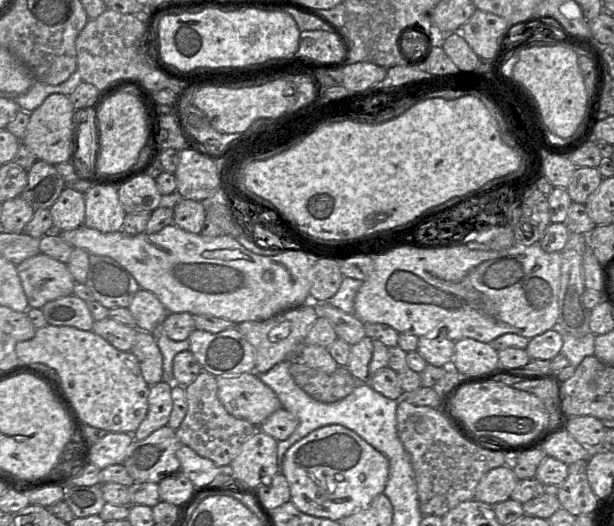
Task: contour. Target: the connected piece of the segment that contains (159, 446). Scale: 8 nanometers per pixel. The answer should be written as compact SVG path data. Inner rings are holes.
M164 425L145 439L134 439L122 464L134 482L159 483L168 475L180 471L176 452L181 445L176 430Z

